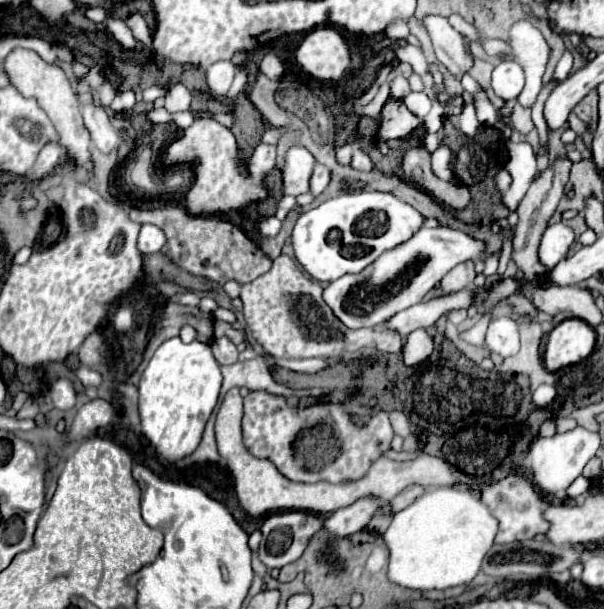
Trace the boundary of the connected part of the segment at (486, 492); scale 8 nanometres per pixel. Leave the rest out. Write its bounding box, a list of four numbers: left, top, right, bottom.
[478,474,550,544]

